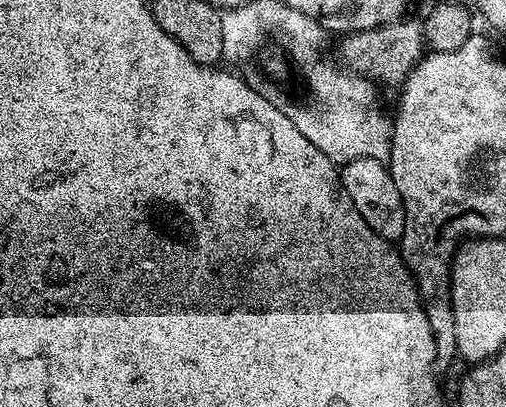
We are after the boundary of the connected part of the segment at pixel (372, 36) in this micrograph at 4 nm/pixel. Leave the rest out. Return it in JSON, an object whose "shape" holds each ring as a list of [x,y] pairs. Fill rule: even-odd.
{"shape":[[[402,17],[395,23],[388,23],[370,31],[355,31],[344,36],[341,43],[340,62],[350,72],[372,80],[374,84],[382,87],[396,88],[405,82],[413,66],[421,60],[426,50],[425,38],[421,32],[421,24],[415,18]],[[345,63],[346,65],[345,65]],[[382,83],[382,85],[381,85]]]}

